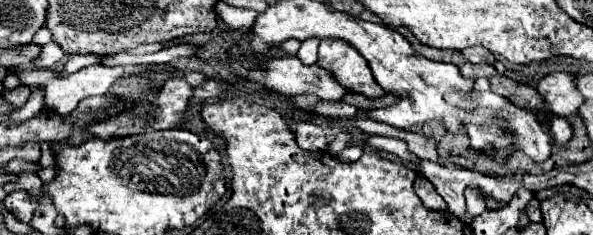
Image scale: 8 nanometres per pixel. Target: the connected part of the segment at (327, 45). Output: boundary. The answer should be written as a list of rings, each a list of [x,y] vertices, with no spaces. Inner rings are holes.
[[[324,39],[318,47],[318,61],[322,69],[328,69],[334,79],[346,87],[350,93],[360,93],[368,99],[386,95],[384,89],[376,83],[364,57],[340,39]]]

